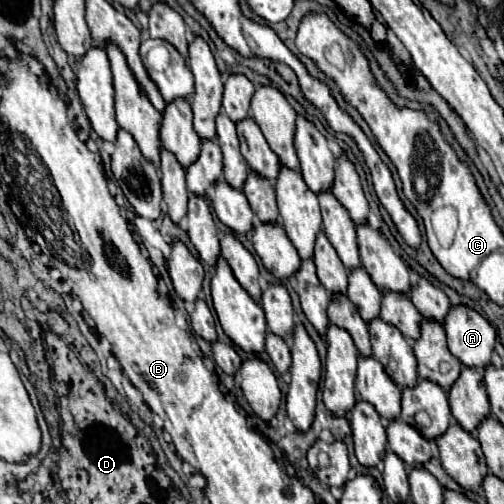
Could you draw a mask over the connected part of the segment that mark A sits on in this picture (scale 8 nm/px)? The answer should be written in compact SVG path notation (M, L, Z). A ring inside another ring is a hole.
M453 305L443 321L451 353L467 367L485 367L491 361L495 329L469 305Z

